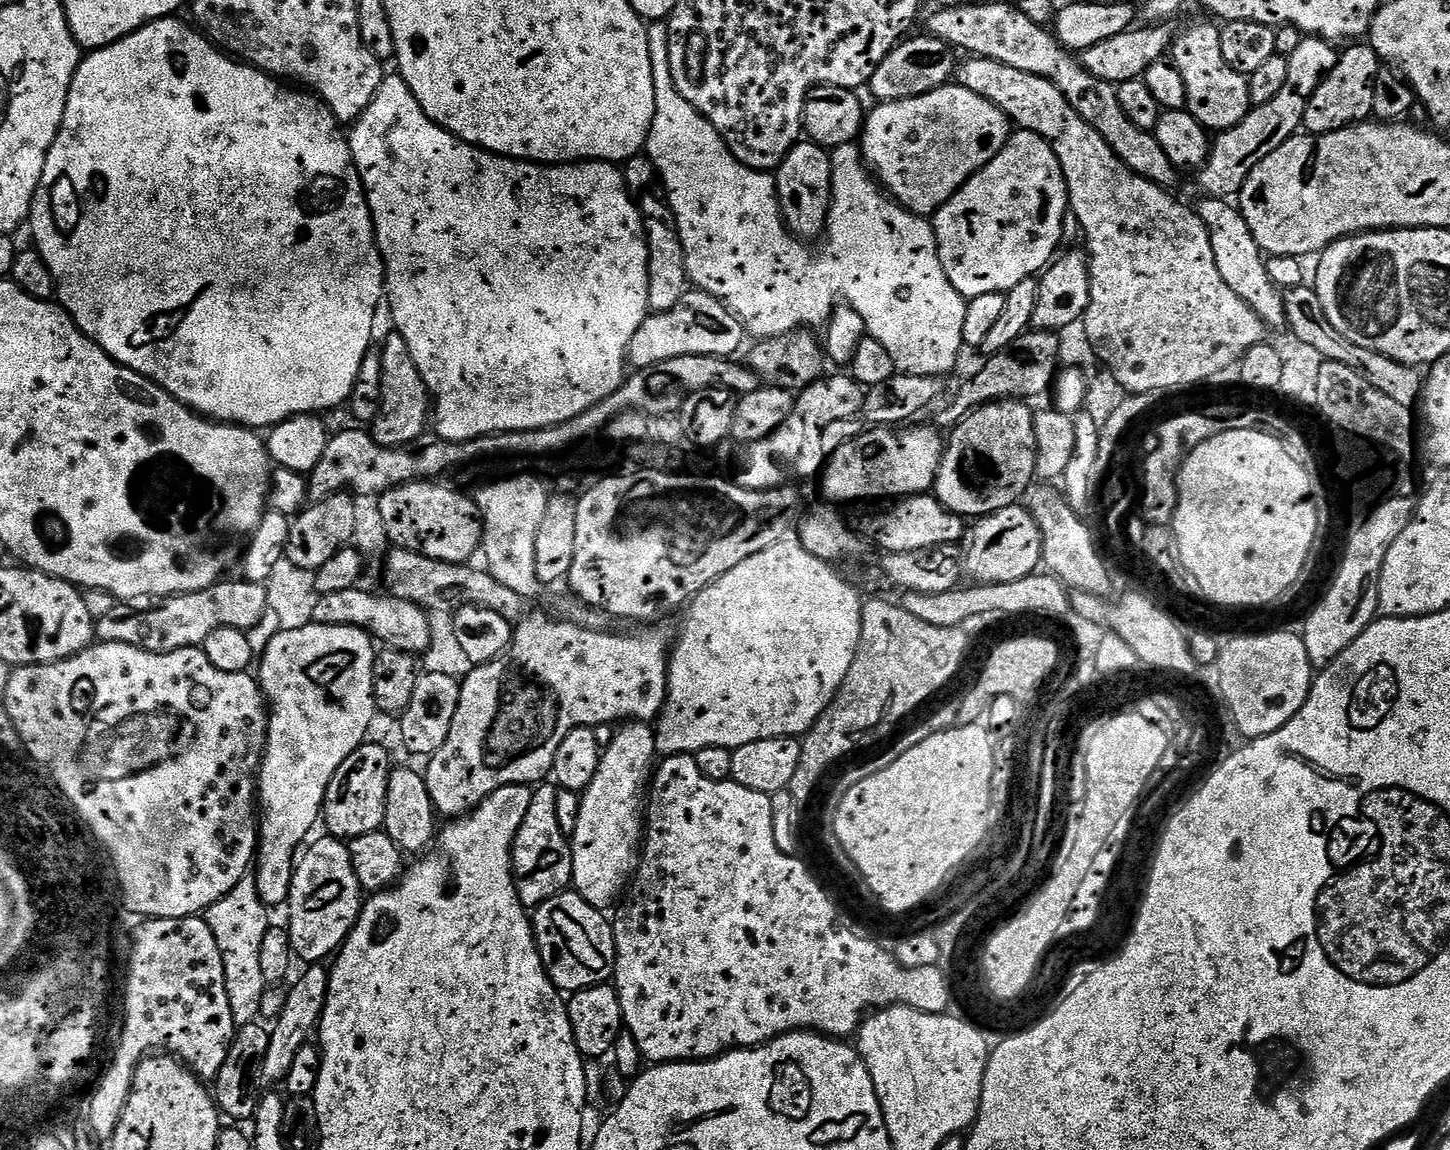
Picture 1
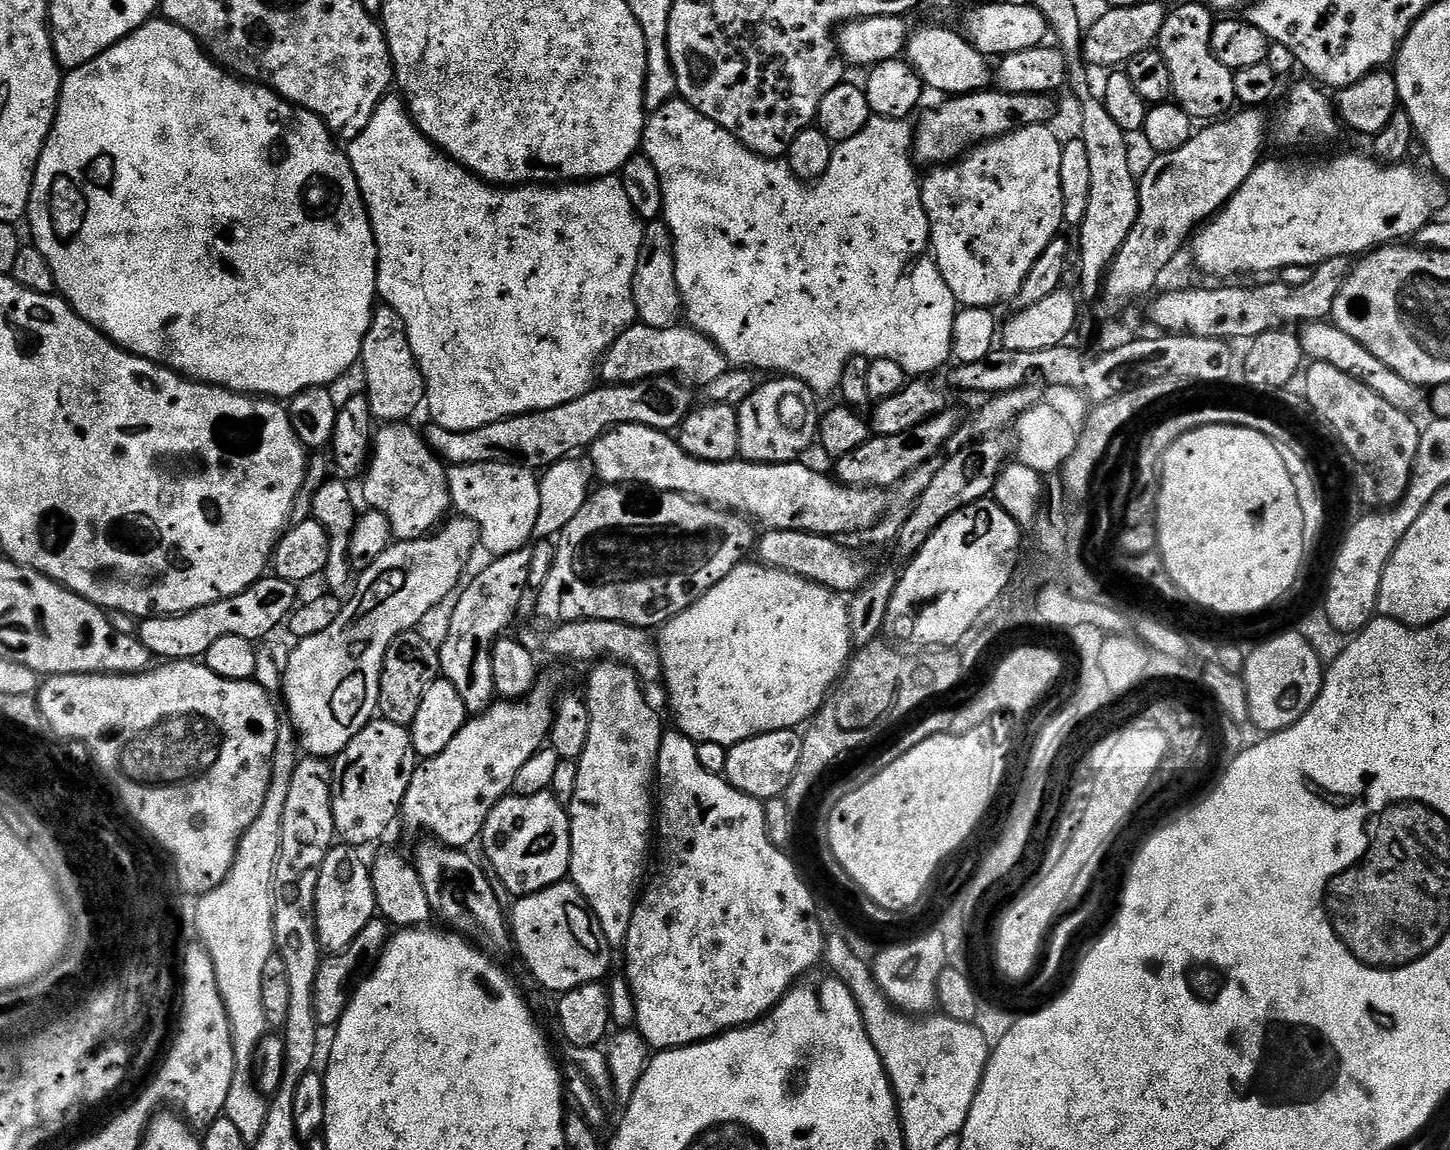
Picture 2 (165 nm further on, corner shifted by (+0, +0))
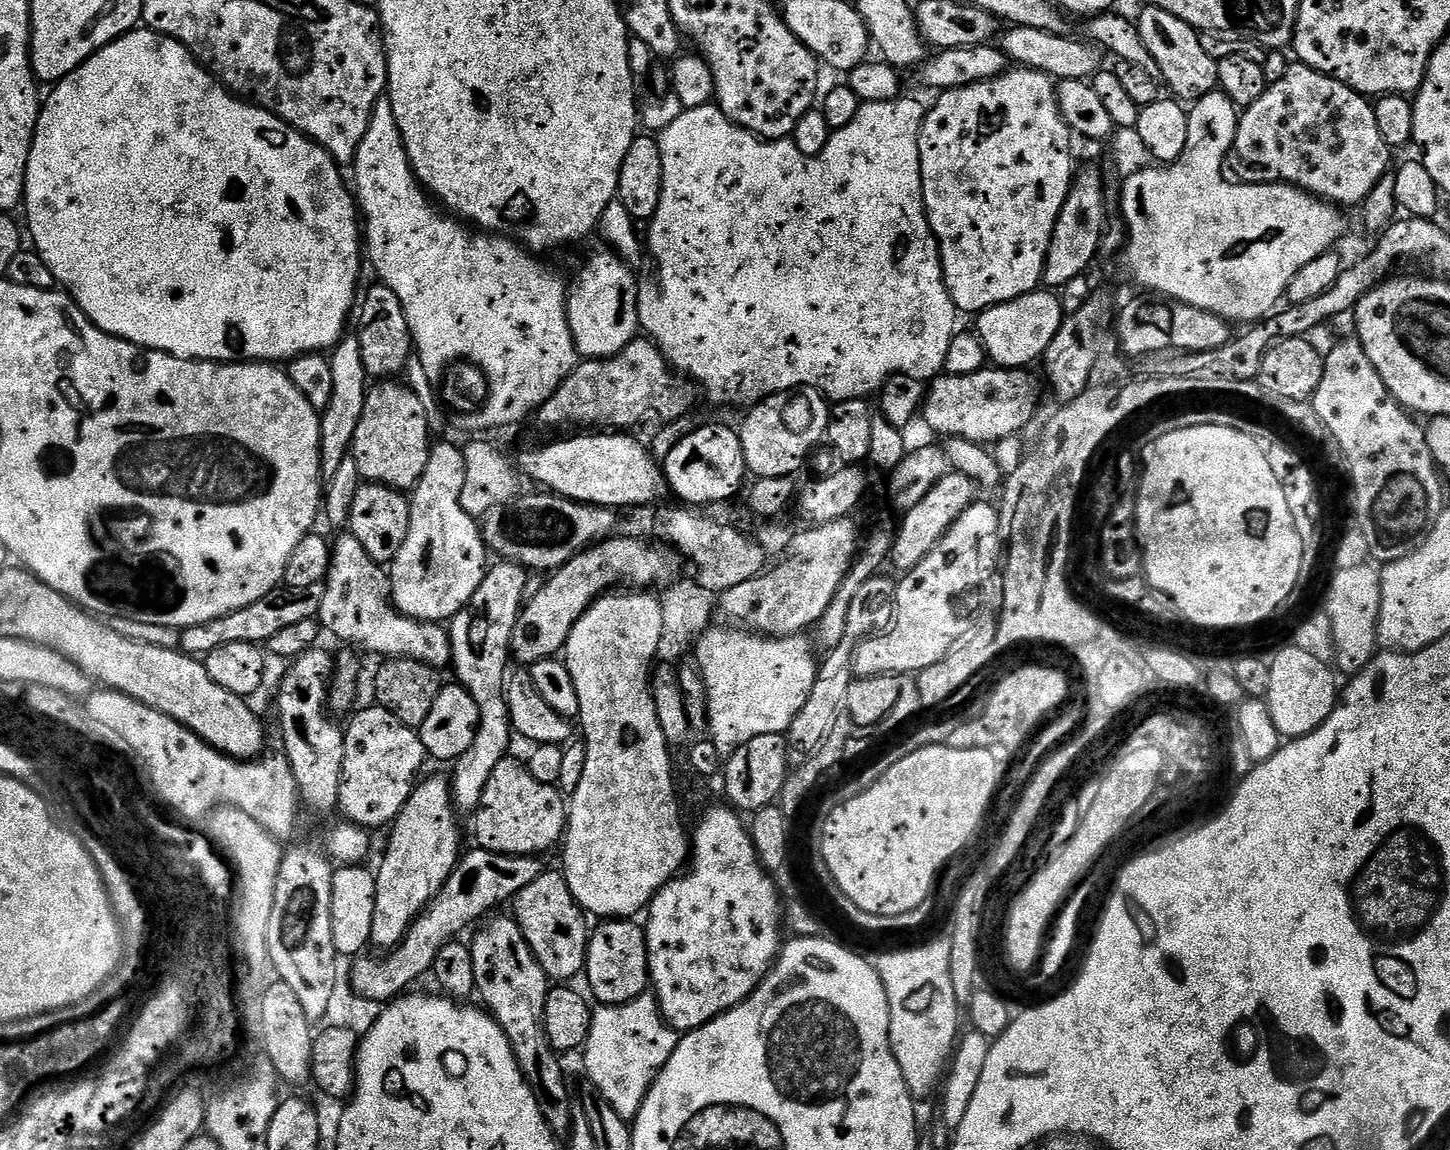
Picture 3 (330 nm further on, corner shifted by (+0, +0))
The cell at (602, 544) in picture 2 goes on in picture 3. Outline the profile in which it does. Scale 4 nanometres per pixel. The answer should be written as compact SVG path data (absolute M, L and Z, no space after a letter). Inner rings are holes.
M623 534L613 535L585 552L579 552L570 563L551 573L538 596L521 608L512 635L511 655L515 663L517 660L520 666L531 666L537 660L555 657L567 644L572 627L595 600L621 586L631 586L636 590L667 589L681 579L680 564L682 557L675 548L663 542Z

